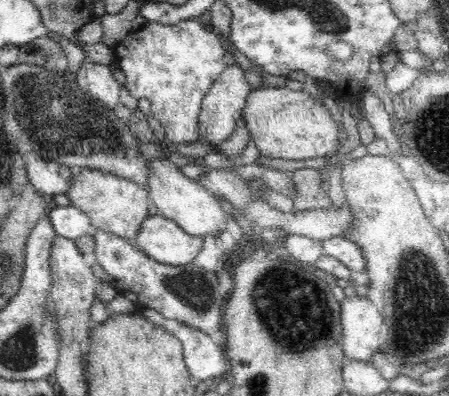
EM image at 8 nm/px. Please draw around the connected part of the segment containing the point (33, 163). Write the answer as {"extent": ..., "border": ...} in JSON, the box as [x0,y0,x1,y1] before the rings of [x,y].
{"extent":[22,151,75,196],"border":[[[32,151],[22,155],[22,159],[27,171],[26,177],[39,193],[55,196],[69,190],[75,176],[69,167],[50,162]]]}

